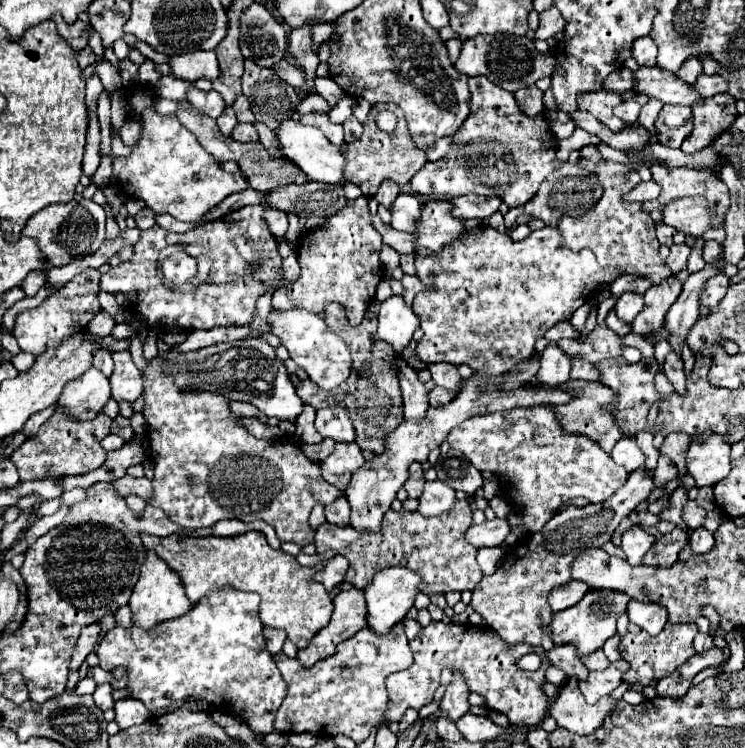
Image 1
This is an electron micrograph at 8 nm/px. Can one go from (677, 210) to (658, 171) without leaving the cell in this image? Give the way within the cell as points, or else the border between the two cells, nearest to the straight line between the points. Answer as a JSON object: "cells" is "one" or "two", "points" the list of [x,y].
{"cells":"two","points":[[662,207],[666,206],[667,204],[669,204],[669,202],[672,202],[676,199],[702,196],[708,202],[708,207],[710,207],[711,228]]}

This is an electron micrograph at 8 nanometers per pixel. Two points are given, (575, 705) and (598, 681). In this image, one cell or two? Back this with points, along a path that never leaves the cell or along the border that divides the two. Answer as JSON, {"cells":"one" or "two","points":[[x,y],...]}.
{"cells":"two","points":[[580,681],[579,690],[581,690],[584,699],[590,705],[596,704],[601,698],[604,698],[605,696],[610,696]]}

